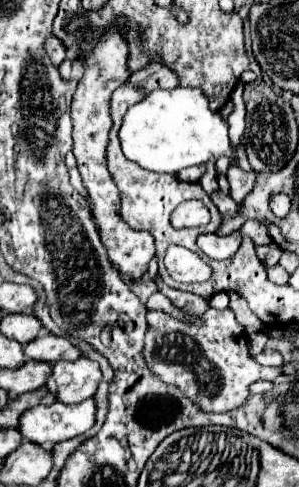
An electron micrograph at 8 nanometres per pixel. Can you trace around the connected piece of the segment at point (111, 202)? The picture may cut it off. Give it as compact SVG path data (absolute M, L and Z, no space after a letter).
M115 16L115 20L103 30L99 42L95 44L91 56L85 58L85 74L79 80L79 86L73 96L71 106L71 118L73 118L73 154L77 158L77 168L83 178L83 186L87 188L89 200L91 200L91 218L95 222L95 228L99 232L101 244L107 250L107 258L111 266L131 276L133 282L141 282L143 274L147 272L147 266L151 258L155 256L155 244L153 236L149 232L137 232L131 226L125 224L121 218L121 196L117 186L113 184L113 178L107 170L107 144L109 144L109 130L113 126L111 120L111 92L129 80L129 40L125 36L127 32L127 20L123 16Z

